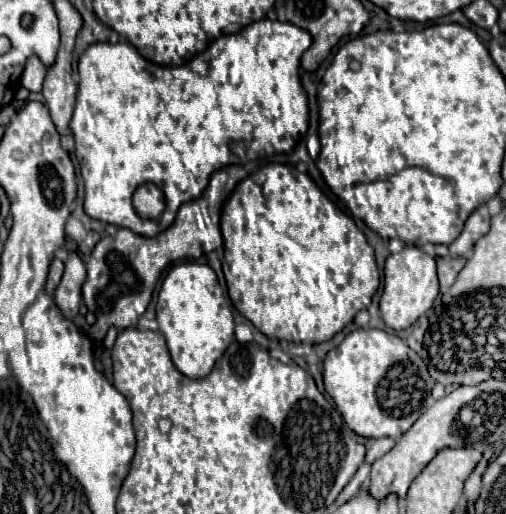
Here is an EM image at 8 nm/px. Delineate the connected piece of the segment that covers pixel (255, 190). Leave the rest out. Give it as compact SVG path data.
M281 163L261 167L253 177L243 179L221 213L224 259L222 270L233 307L269 339L298 340L307 345L329 341L357 311L369 307L381 275L373 247L353 219L337 209L313 183L307 173Z

